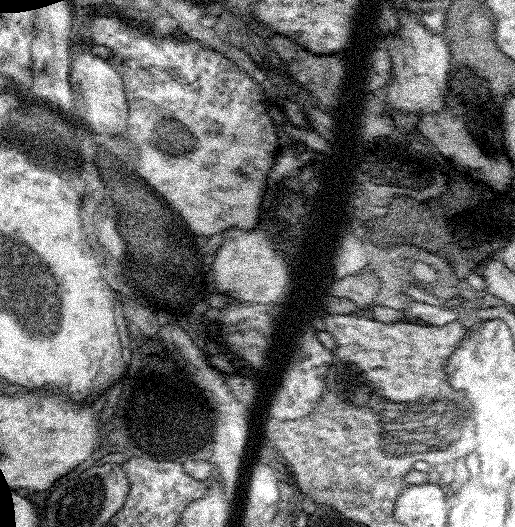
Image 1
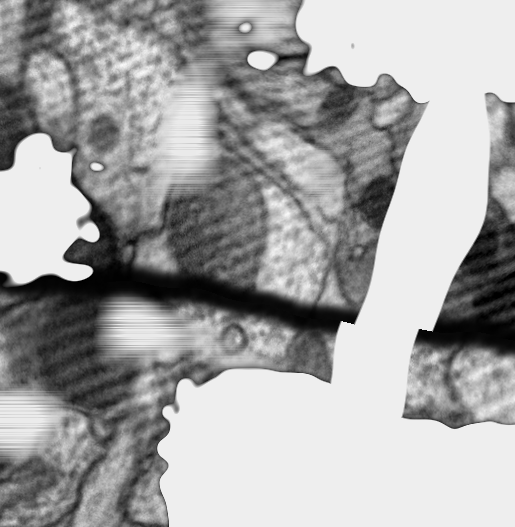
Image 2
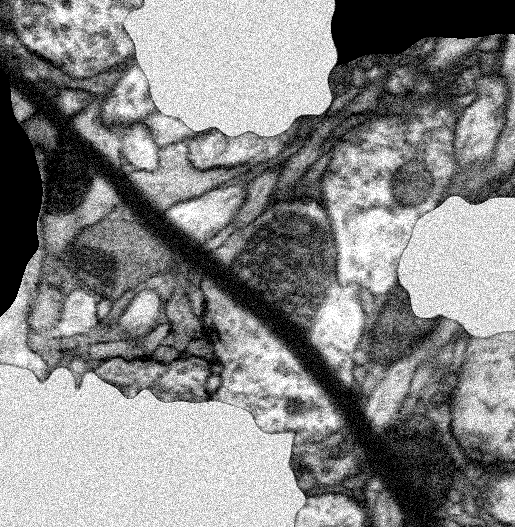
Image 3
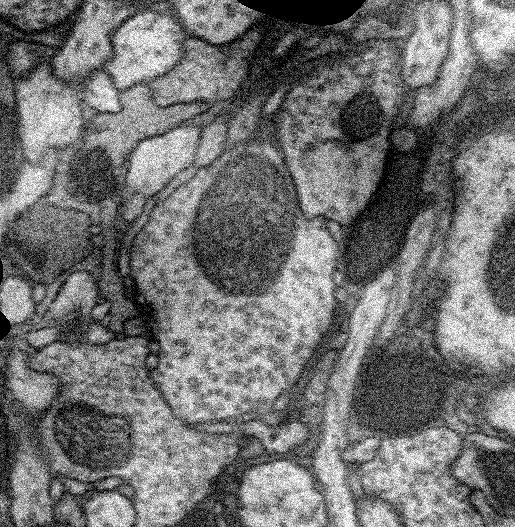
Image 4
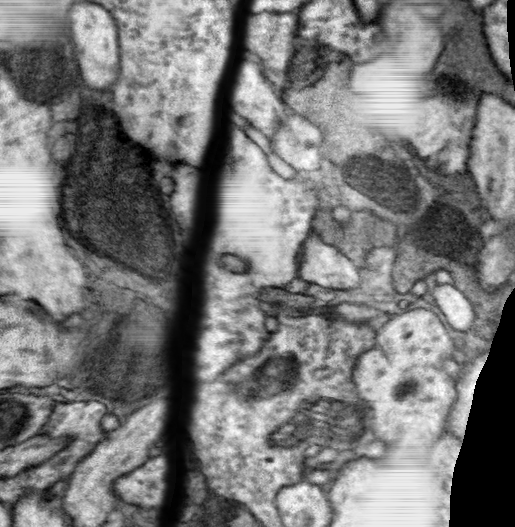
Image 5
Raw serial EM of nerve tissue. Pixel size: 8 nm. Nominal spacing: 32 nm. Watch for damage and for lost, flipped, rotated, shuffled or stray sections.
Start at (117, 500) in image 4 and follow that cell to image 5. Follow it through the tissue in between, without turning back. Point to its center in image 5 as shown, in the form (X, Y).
(302, 509)

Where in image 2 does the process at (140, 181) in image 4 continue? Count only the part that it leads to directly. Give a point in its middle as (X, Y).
(308, 166)

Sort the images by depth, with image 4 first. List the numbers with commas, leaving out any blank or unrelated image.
4, 3, 1, 2, 5

